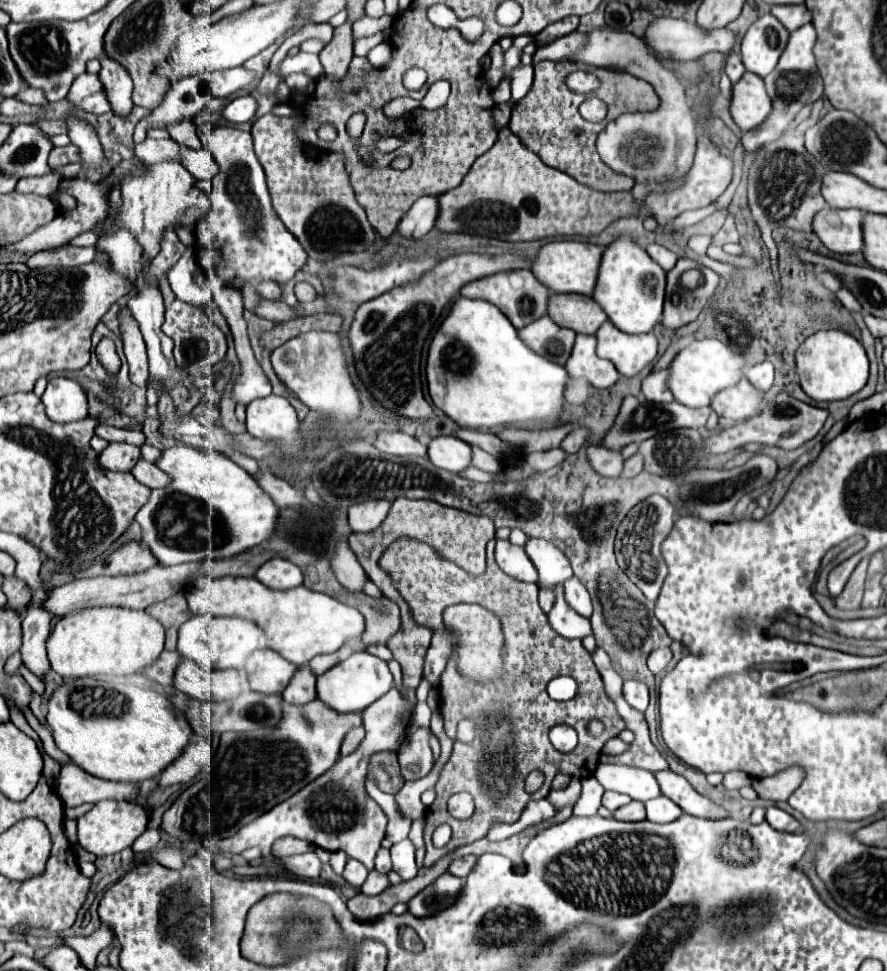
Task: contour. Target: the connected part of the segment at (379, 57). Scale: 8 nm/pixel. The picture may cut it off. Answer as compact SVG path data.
M379 43L367 55L367 59L373 67L383 67L389 61L389 57L391 57L391 45L389 43Z

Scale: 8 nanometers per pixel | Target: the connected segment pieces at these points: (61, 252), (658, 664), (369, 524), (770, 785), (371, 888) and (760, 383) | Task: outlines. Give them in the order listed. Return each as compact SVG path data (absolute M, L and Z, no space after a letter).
M65 245L55 251L43 251L33 255L27 265L29 267L77 267L85 263L101 263L103 267L109 265L109 257L103 251L97 251L97 247L73 247Z
M661 647L661 649L655 649L649 659L647 659L647 665L649 665L649 671L653 671L655 675L657 673L663 673L667 669L667 665L671 663L671 649L669 647Z
M367 501L349 507L349 525L355 533L371 533L385 519L391 503L389 501Z
M791 765L785 771L779 771L777 775L763 777L763 779L753 779L753 789L761 799L771 799L771 801L787 801L789 795L801 785L803 777L803 767Z
M371 871L367 881L361 885L361 893L363 895L379 895L383 893L387 887L389 887L389 877L385 873L379 873L379 871Z
M769 361L759 363L759 365L753 365L753 367L749 367L749 371L747 371L747 379L749 379L753 385L757 385L759 389L763 389L763 391L769 391L769 389L771 389L771 385L773 385L773 375L775 375L775 367L773 367L773 363L769 363Z

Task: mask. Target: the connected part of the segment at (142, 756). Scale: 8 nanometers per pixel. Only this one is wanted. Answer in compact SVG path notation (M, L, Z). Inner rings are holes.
M79 677L57 687L47 703L47 725L57 747L87 773L135 783L157 777L189 743L191 727L167 697L137 685Z

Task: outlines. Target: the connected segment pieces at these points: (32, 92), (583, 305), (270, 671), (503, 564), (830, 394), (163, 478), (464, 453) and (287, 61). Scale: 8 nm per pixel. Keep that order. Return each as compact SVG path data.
M29 87L29 89L23 89L23 93L17 95L17 99L25 101L25 103L35 103L35 105L43 105L47 103L47 97L41 89L35 89L35 87Z
M553 293L549 299L549 317L557 325L583 335L595 335L597 329L609 319L593 297L577 293Z
M265 637L265 647L253 653L253 657L249 657L245 665L249 673L249 683L253 691L259 691L259 693L283 693L283 689L289 685L291 677L295 675L297 665L283 659L273 649L267 648L269 647Z
M497 539L495 561L501 567L501 571L505 571L509 577L527 581L527 583L539 583L537 571L529 561L529 557L523 553L523 547L515 547L509 541Z
M817 331L797 349L797 371L803 391L815 401L841 401L861 391L869 379L869 359L863 345L843 331Z
M143 457L137 461L137 465L133 467L131 473L137 477L137 481L145 483L145 485L151 487L151 489L155 489L155 487L165 487L165 485L171 483L169 475L165 475L155 463L145 461Z
M441 435L429 443L429 459L439 469L451 473L463 473L467 467L471 467L473 451L471 445L461 441L459 437Z
M297 53L297 55L287 55L281 63L279 63L279 75L281 77L289 77L291 73L303 73L311 79L317 79L323 73L323 67L319 63L319 57L313 53Z

